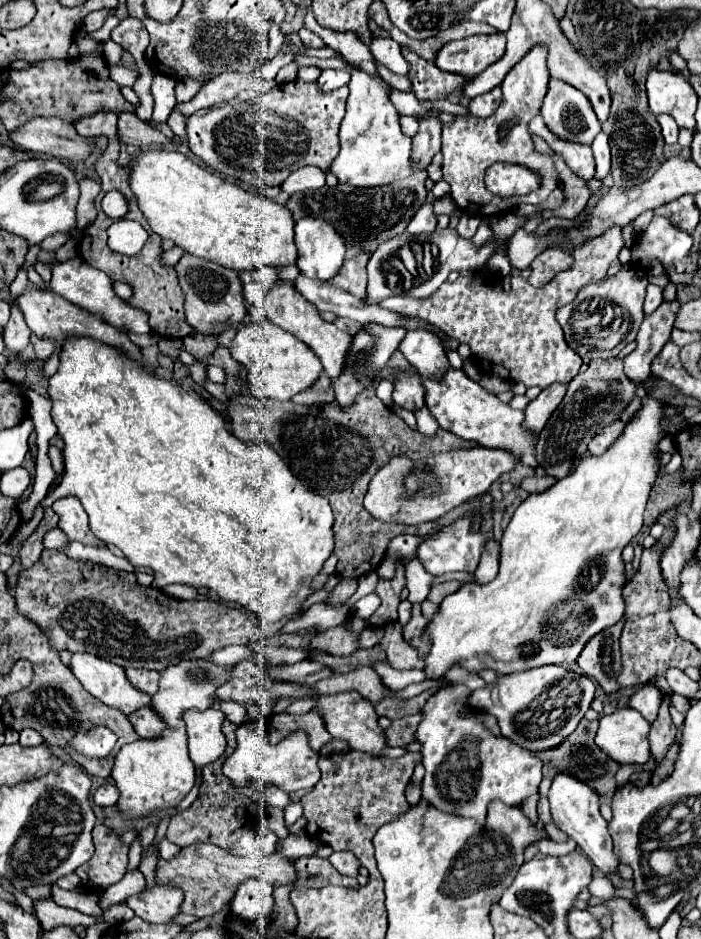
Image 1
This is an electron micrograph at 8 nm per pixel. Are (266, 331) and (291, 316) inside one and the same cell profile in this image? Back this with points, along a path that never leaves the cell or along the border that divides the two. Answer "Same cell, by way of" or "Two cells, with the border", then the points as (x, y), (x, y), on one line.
Two cells, with the border (257, 311), (269, 322), (274, 322), (275, 326), (289, 334), (294, 334), (301, 342), (309, 346), (319, 357), (319, 360), (321, 360), (324, 371)

